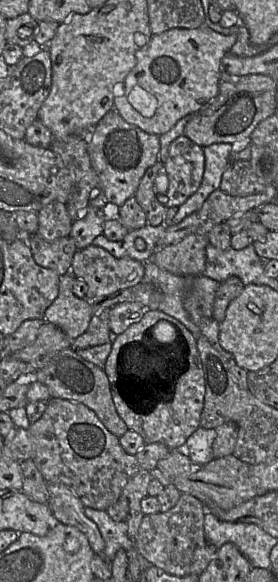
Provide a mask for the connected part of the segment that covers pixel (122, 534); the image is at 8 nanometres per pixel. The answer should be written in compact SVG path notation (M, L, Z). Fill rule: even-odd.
M85 507L85 514L97 524L106 542L103 557L109 563L112 563L119 549L132 550L137 548L135 539L130 538L128 535L128 524L126 521L114 521L107 511L91 507Z

